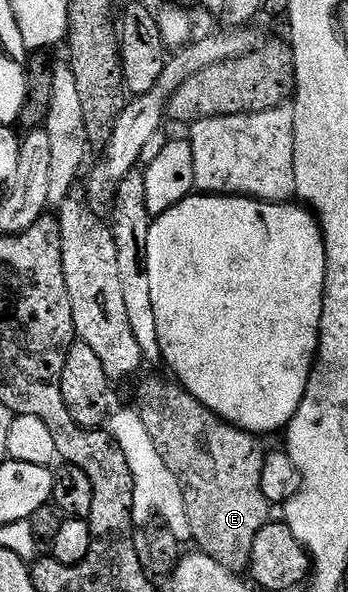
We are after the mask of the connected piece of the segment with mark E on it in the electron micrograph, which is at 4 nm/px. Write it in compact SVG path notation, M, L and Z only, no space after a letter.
M144 379L136 391L135 406L142 417L142 425L150 432L154 449L166 461L166 469L174 473L186 501L186 513L190 521L192 539L204 554L214 557L218 565L227 571L244 573L248 571L250 553L254 549L254 537L270 522L270 504L262 493L262 469L265 448L260 448L261 440L250 431L220 419L206 405L202 405L186 388L168 379Z

